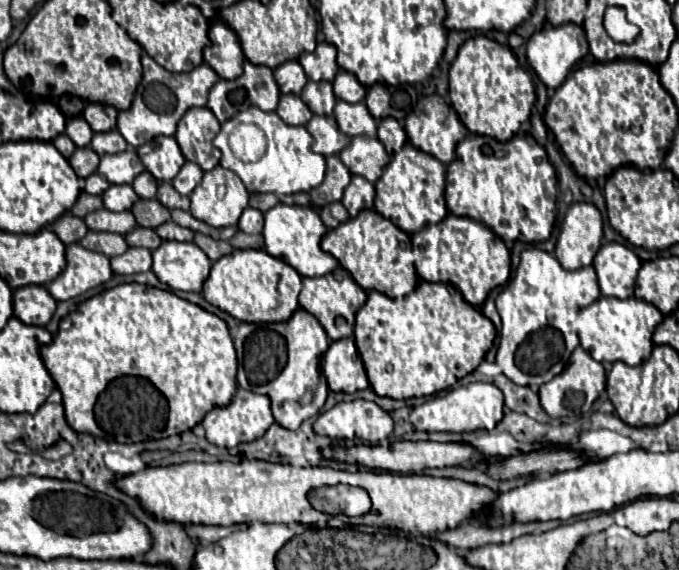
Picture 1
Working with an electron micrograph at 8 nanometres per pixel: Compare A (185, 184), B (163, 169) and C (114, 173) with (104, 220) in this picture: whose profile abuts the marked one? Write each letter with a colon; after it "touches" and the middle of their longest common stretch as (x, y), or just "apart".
A: apart
B: apart
C: apart

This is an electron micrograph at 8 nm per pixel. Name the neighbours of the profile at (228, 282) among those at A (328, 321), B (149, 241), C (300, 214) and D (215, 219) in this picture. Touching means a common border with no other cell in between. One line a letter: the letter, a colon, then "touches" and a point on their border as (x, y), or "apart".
A: touches (300, 291)
B: apart
C: touches (282, 261)
D: apart

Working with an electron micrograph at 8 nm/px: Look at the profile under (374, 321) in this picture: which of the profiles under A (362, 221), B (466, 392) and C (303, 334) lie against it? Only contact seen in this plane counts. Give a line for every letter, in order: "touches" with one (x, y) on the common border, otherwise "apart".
A: touches (382, 293)
B: touches (443, 391)
C: apart

